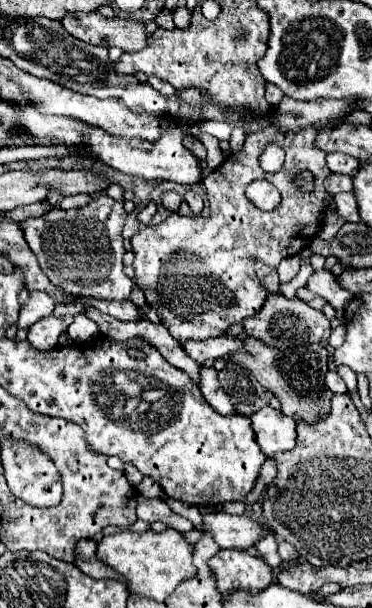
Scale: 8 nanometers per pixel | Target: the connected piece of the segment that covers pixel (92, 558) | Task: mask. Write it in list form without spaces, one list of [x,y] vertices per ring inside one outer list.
[[[80,540],[76,544],[74,564],[84,574],[88,574],[90,578],[114,578],[114,580],[122,580],[122,576],[118,576],[112,568],[108,568],[106,564],[102,564],[96,558],[96,542],[94,540]]]

